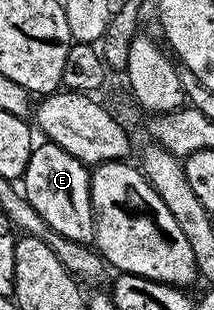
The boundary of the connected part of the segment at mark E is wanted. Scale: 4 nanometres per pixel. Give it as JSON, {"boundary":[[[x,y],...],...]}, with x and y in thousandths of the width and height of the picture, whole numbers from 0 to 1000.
{"boundary":[[[210,455],[159,465],[107,574],[107,619],[238,745],[276,745],[276,758],[313,758],[313,771],[416,784],[439,774],[421,568],[421,535],[294,487],[252,455]]]}

